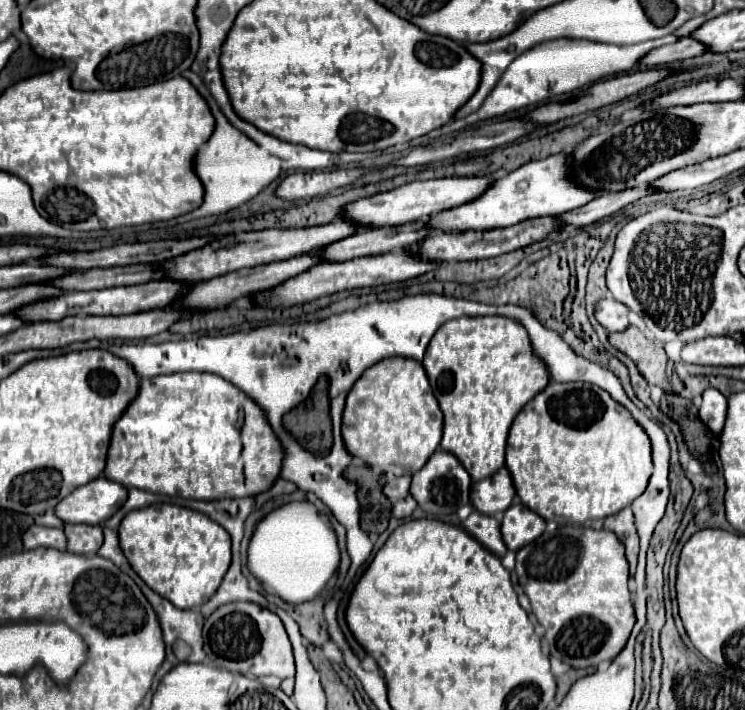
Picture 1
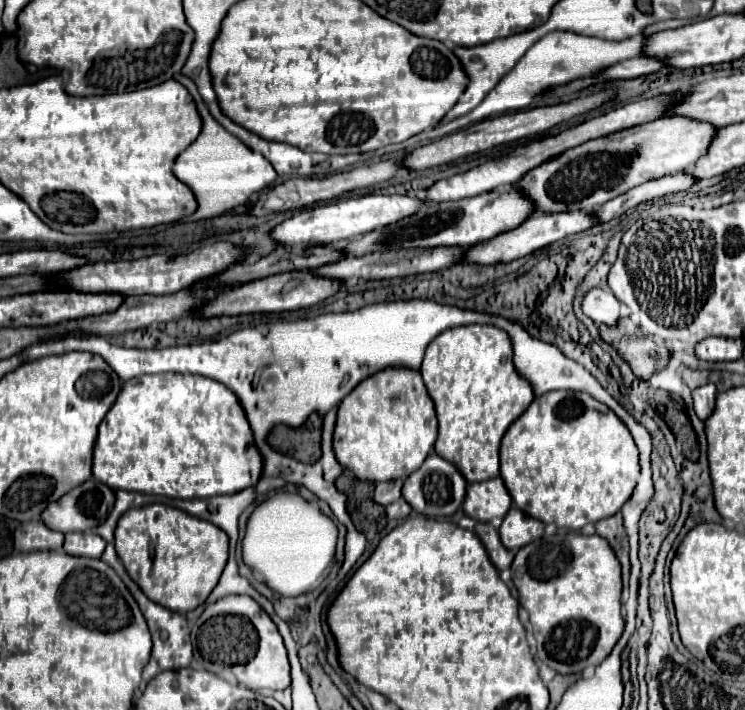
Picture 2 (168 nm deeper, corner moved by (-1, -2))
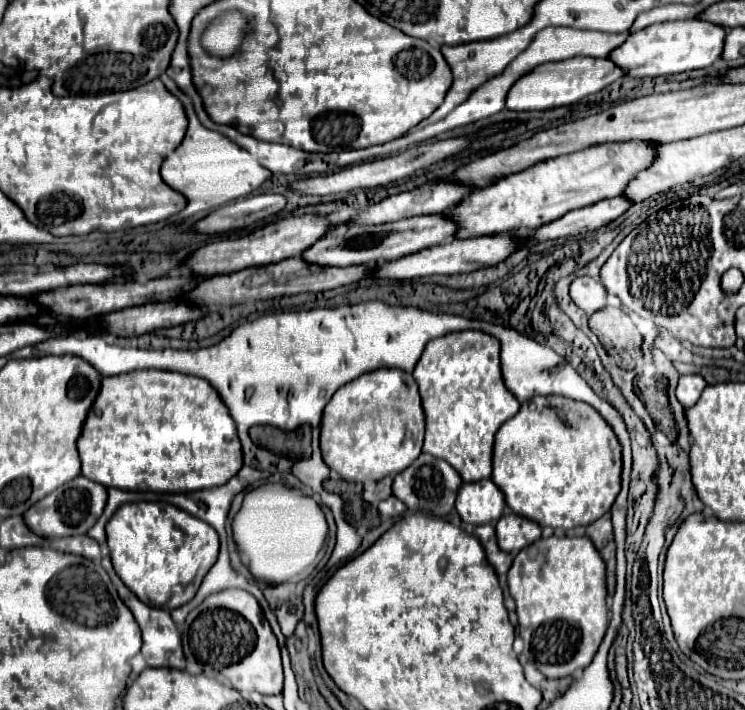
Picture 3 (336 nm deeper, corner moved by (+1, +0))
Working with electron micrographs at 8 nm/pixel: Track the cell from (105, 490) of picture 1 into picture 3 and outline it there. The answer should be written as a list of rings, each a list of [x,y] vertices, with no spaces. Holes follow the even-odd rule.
[[[77,476],[75,480],[69,480],[67,484],[63,484],[63,488],[53,490],[43,500],[33,504],[25,512],[25,522],[31,528],[31,532],[35,532],[39,536],[45,536],[45,538],[87,534],[89,528],[103,514],[105,504],[107,504],[107,488],[93,482],[93,480],[87,480],[85,476]]]

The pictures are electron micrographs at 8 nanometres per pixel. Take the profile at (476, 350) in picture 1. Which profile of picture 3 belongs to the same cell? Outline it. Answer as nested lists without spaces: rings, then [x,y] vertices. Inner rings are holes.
[[[461,330],[431,340],[413,370],[427,422],[423,452],[447,460],[465,482],[491,476],[495,434],[505,420],[519,412],[517,398],[503,382],[499,352],[501,344],[495,336]]]

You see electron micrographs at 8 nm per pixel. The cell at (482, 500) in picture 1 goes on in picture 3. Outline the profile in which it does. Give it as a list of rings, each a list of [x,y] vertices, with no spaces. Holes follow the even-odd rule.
[[[479,480],[463,484],[455,502],[463,522],[489,524],[499,520],[505,508],[505,496],[493,480]]]

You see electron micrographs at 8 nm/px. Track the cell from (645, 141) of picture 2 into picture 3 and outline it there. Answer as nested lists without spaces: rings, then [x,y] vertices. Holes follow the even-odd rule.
[[[627,140],[627,144],[597,144],[575,154],[543,160],[483,190],[471,192],[471,196],[467,196],[459,206],[455,206],[453,212],[447,214],[451,214],[459,224],[457,238],[533,230],[565,216],[571,210],[605,198],[621,196],[633,176],[653,164],[657,148],[659,144],[637,144],[635,140]]]

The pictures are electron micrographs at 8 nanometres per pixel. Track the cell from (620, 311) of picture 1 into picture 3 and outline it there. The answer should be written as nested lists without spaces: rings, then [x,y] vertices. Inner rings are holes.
[[[591,276],[575,278],[571,284],[571,298],[587,316],[605,308],[605,296],[607,292],[601,282]]]

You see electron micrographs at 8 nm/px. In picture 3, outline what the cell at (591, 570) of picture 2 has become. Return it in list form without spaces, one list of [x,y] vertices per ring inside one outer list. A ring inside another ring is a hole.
[[[551,536],[539,538],[535,544],[523,548],[509,570],[509,592],[517,604],[517,616],[521,624],[521,638],[525,642],[523,656],[533,662],[547,678],[565,678],[575,670],[583,670],[591,664],[603,634],[607,632],[607,580],[605,564],[589,536]]]

